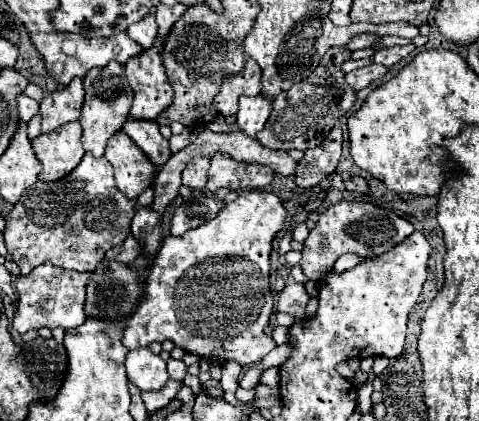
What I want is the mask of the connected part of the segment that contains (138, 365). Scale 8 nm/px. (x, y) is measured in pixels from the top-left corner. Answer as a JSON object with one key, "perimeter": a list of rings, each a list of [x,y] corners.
{"perimeter":[[[148,347],[128,351],[126,373],[128,379],[142,391],[158,391],[168,381],[166,361],[160,355],[152,353]]]}

